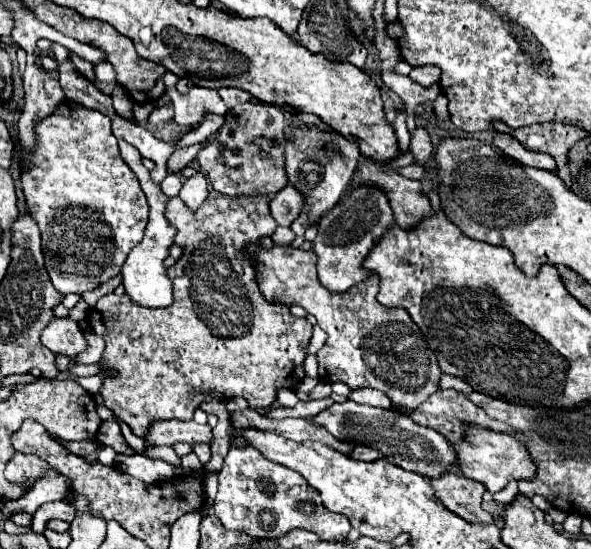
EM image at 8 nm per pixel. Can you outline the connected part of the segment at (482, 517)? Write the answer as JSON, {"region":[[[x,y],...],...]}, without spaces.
{"region":[[[453,472],[429,478],[429,484],[435,488],[439,502],[467,522],[493,522],[493,516],[481,508],[481,496],[485,492],[483,484],[475,484],[475,480],[467,480],[467,476]]]}

